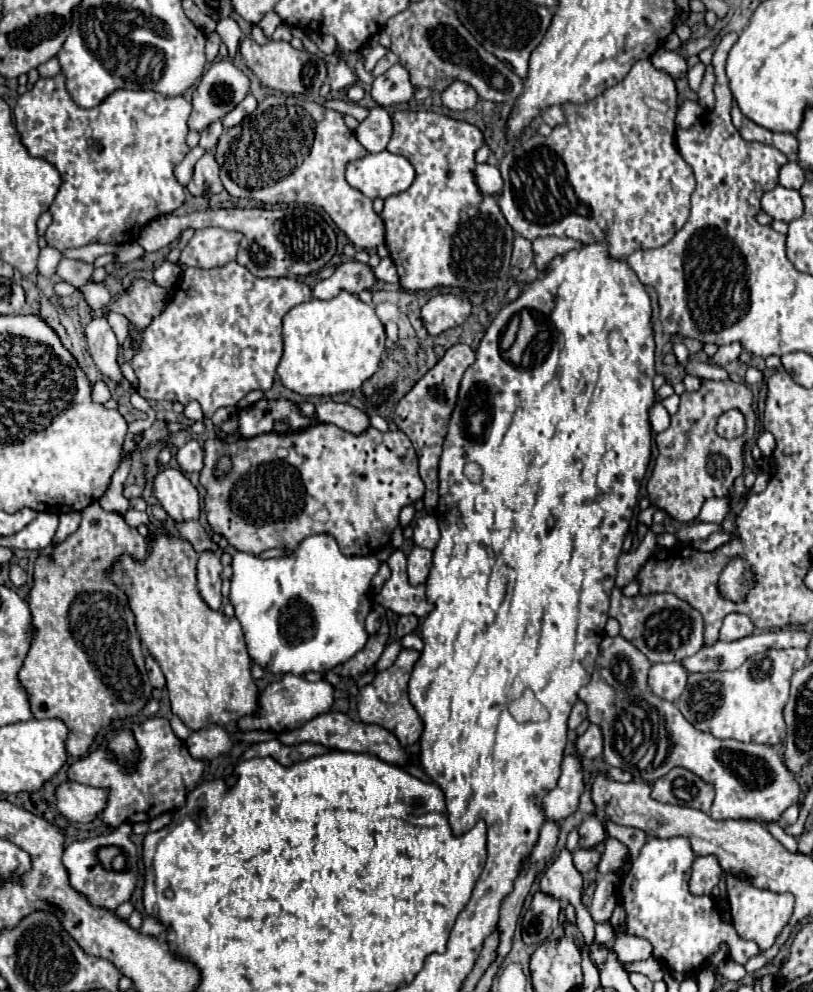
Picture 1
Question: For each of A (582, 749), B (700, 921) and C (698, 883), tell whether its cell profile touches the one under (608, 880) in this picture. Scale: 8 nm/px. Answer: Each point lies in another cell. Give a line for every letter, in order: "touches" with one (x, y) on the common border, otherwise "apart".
A: apart
B: touches (618, 888)
C: apart

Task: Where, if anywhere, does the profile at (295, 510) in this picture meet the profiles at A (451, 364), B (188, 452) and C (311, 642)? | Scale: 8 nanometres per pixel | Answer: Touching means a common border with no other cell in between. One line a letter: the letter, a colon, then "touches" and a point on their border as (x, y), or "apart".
A: touches (418, 460)
B: touches (202, 457)
C: touches (337, 544)

